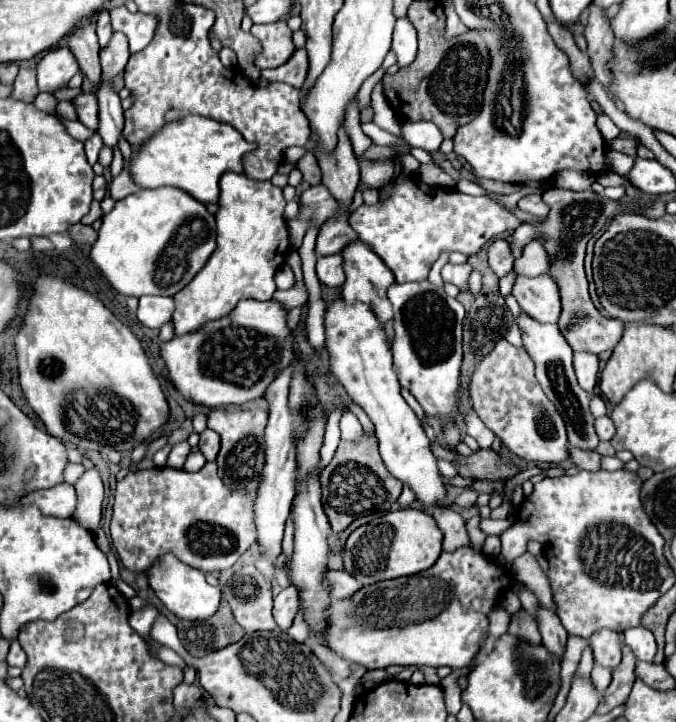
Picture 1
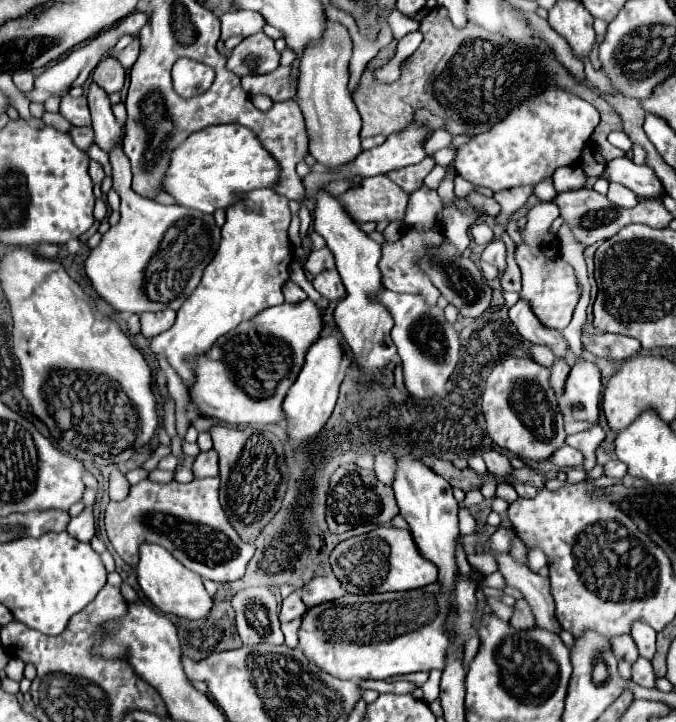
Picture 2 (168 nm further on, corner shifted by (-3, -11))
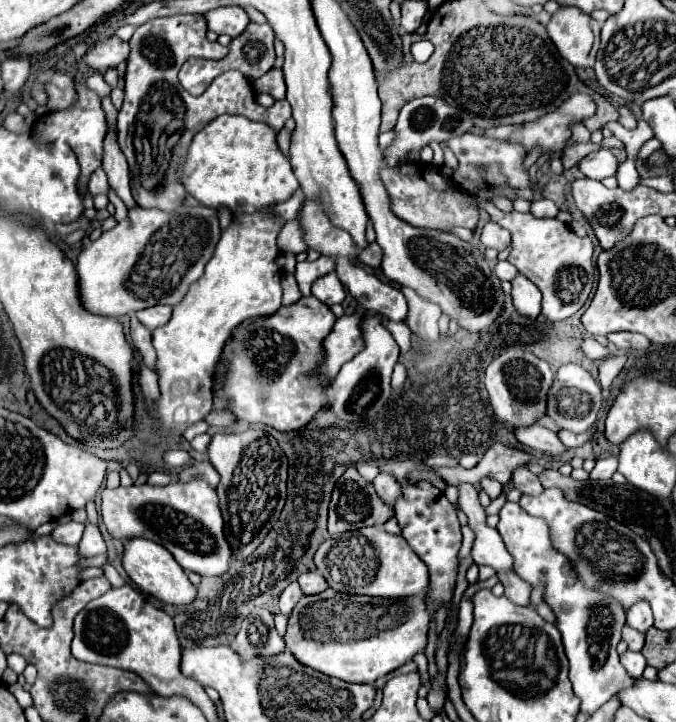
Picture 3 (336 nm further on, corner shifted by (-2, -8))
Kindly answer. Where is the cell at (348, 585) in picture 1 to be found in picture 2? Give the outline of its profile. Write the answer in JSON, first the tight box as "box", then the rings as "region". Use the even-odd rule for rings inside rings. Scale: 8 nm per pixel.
{"box":[301,576,345,606],"region":[[[325,576],[325,578],[313,578],[309,584],[301,588],[301,598],[307,606],[317,606],[323,602],[333,602],[341,596],[345,596],[343,584],[335,576]]]}

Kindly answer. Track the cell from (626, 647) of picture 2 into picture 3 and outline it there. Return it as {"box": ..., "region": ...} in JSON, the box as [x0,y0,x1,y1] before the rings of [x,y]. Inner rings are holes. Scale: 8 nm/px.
{"box":[622,625,644,651],"region":[[[628,625],[622,631],[622,639],[628,643],[628,649],[630,651],[640,651],[644,647],[644,635],[640,631],[628,627]]]}

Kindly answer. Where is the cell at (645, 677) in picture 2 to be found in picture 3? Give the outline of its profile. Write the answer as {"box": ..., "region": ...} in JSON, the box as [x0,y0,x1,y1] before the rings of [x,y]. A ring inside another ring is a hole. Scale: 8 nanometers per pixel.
{"box":[620,651,646,677],"region":[[[626,651],[624,655],[620,655],[620,663],[624,665],[624,669],[628,671],[628,675],[630,677],[640,677],[642,675],[642,671],[644,671],[644,667],[646,667],[646,659],[644,659],[644,655],[642,653],[634,653],[634,651]]]}

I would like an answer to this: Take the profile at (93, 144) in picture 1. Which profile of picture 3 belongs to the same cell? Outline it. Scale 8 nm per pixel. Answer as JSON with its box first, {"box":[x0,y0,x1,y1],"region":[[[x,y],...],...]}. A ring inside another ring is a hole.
{"box":[90,169,108,195],"region":[[[96,169],[90,177],[90,193],[92,195],[98,195],[98,193],[108,193],[108,179],[106,179],[106,173],[104,169]]]}

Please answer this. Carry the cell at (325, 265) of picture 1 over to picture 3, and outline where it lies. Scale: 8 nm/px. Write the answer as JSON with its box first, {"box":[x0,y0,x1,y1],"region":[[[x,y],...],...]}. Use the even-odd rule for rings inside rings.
{"box":[312,273,346,305],"region":[[[328,273],[324,277],[320,277],[314,285],[312,285],[312,295],[316,299],[320,299],[326,305],[334,305],[334,303],[342,303],[346,297],[346,291],[340,283],[340,279],[336,277],[336,273]]]}

